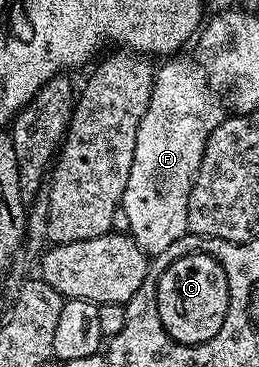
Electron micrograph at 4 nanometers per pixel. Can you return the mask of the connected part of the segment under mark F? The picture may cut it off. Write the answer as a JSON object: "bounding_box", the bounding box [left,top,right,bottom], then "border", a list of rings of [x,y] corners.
{"bounding_box":[121,57,221,257],"border":[[[171,57],[160,62],[163,64],[159,63],[155,71],[155,84],[149,97],[149,109],[145,109],[145,117],[141,117],[141,125],[137,129],[137,145],[133,149],[135,171],[129,169],[121,204],[128,217],[126,230],[135,240],[135,244],[149,257],[161,253],[161,249],[173,245],[173,241],[189,234],[187,214],[191,180],[201,165],[203,150],[211,131],[221,121],[221,114],[213,109],[212,101],[207,99],[209,84],[206,78],[197,74],[196,64],[192,60],[191,64],[189,60],[179,58],[183,57]]]}

